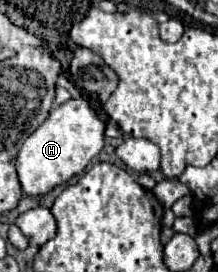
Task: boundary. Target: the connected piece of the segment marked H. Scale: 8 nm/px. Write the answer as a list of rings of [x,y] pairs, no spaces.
[[[72,98],[60,106],[54,106],[50,116],[26,138],[18,152],[16,172],[24,196],[48,194],[52,188],[82,174],[88,162],[96,158],[104,146],[104,128],[104,120],[84,98]]]

